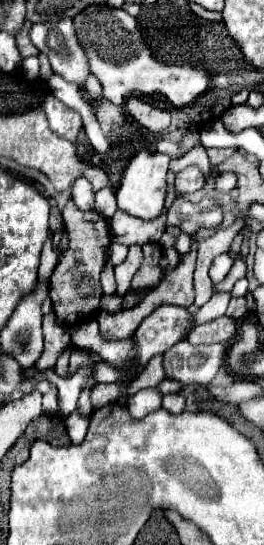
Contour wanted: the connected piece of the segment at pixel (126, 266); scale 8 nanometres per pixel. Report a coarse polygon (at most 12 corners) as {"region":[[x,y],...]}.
{"region":[[129,246],[129,256],[115,266],[117,296],[125,296],[143,260],[141,246]]}

